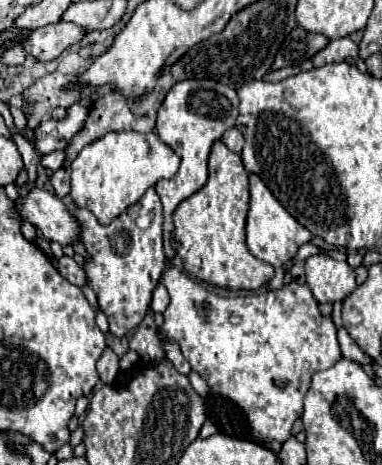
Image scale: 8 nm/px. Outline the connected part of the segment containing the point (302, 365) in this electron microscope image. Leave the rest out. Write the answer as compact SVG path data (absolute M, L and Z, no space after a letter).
M169 268L161 276L167 286L171 304L163 312L165 322L161 330L169 340L179 342L183 356L191 368L211 386L211 390L223 398L235 402L247 416L255 436L285 442L291 436L293 422L303 414L303 398L311 384L311 374L331 368L343 354L337 344L337 328L329 316L319 312L319 304L313 298L307 284L285 284L277 292L247 294L235 298L221 298L207 292L201 284L189 280L181 270Z

